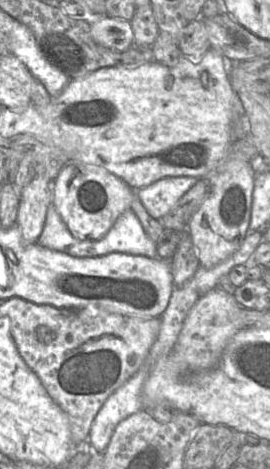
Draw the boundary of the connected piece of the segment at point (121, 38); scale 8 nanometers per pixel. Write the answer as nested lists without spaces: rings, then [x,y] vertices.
[[[90,16],[91,36],[100,46],[116,52],[126,51],[134,42],[131,23],[109,16]]]

